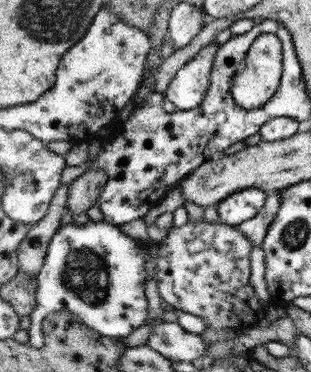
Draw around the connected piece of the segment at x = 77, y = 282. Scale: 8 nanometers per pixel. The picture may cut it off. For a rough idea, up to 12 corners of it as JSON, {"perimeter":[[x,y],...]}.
{"perimeter":[[64,226],[28,329],[73,311],[104,337],[146,323],[147,247],[119,226]]}

